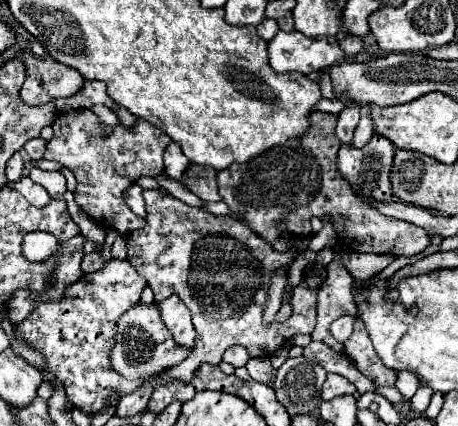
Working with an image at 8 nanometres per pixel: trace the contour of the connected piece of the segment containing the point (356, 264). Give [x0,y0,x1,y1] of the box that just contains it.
[343,254,397,280]

